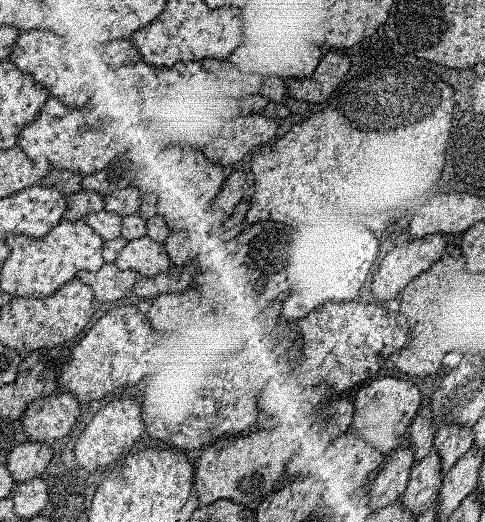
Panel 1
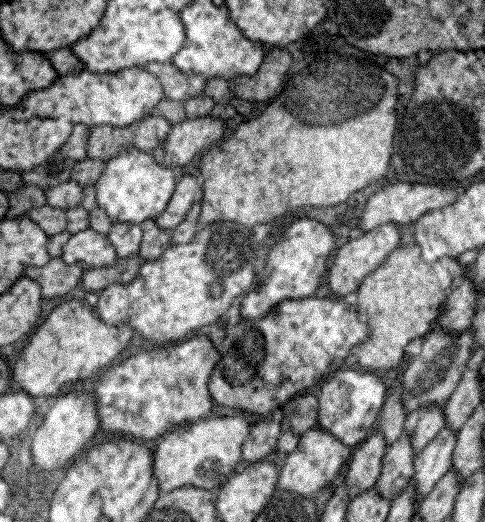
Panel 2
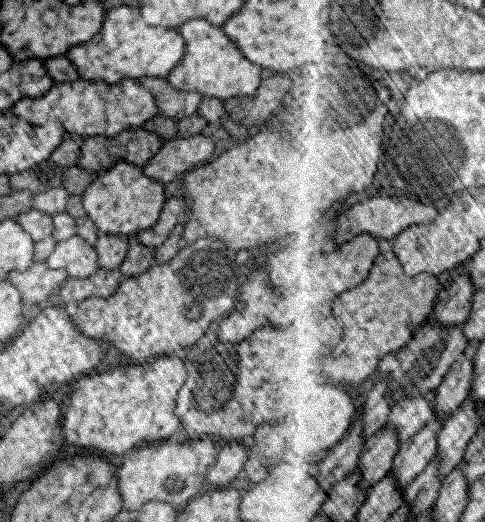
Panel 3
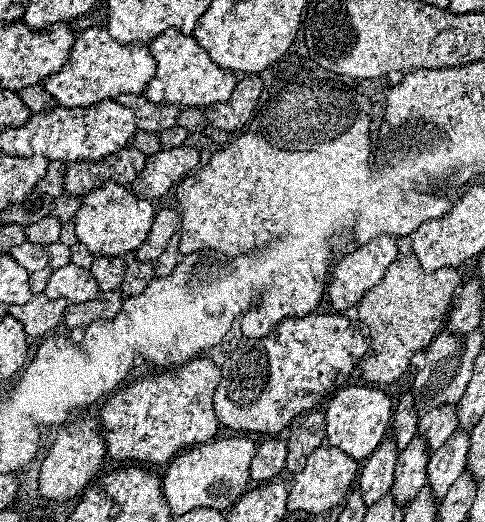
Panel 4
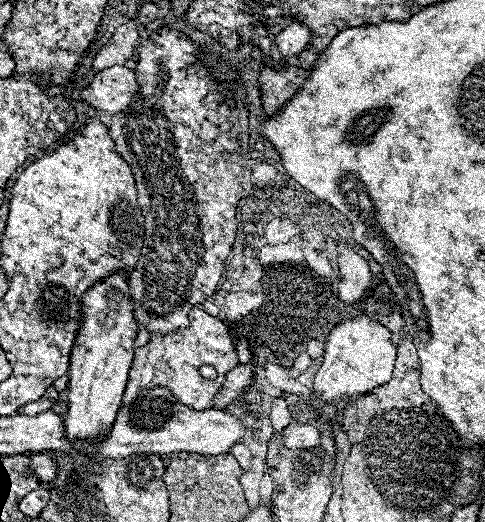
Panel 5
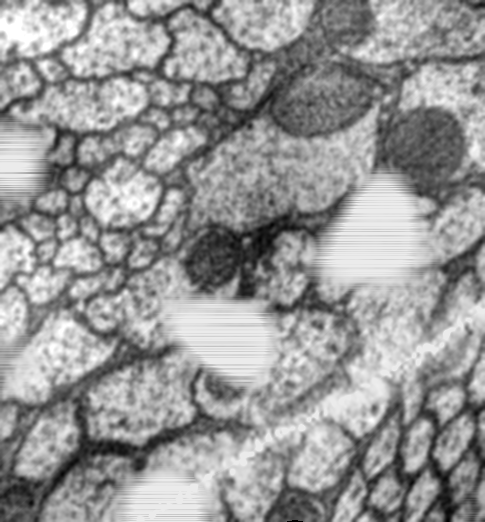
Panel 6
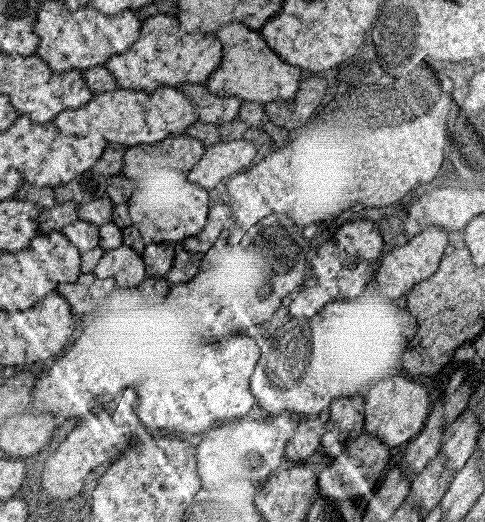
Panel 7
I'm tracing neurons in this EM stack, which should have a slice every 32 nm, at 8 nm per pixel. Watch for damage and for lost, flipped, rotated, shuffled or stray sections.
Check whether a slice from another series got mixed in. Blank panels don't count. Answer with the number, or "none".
5

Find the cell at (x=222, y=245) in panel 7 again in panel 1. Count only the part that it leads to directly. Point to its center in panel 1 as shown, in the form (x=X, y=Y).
(x=233, y=228)

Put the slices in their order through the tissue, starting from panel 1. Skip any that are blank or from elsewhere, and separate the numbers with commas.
1, 2, 4, 6, 3, 7

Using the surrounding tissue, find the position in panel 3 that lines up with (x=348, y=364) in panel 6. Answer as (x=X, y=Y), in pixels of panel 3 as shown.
(x=330, y=363)

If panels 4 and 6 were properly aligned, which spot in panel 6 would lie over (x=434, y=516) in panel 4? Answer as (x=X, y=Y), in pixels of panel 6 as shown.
(x=433, y=501)

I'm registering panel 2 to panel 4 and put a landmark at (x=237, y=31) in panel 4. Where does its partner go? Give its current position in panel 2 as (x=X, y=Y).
(x=267, y=5)

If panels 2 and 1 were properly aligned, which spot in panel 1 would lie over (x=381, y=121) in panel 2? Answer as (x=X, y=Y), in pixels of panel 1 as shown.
(x=433, y=131)

